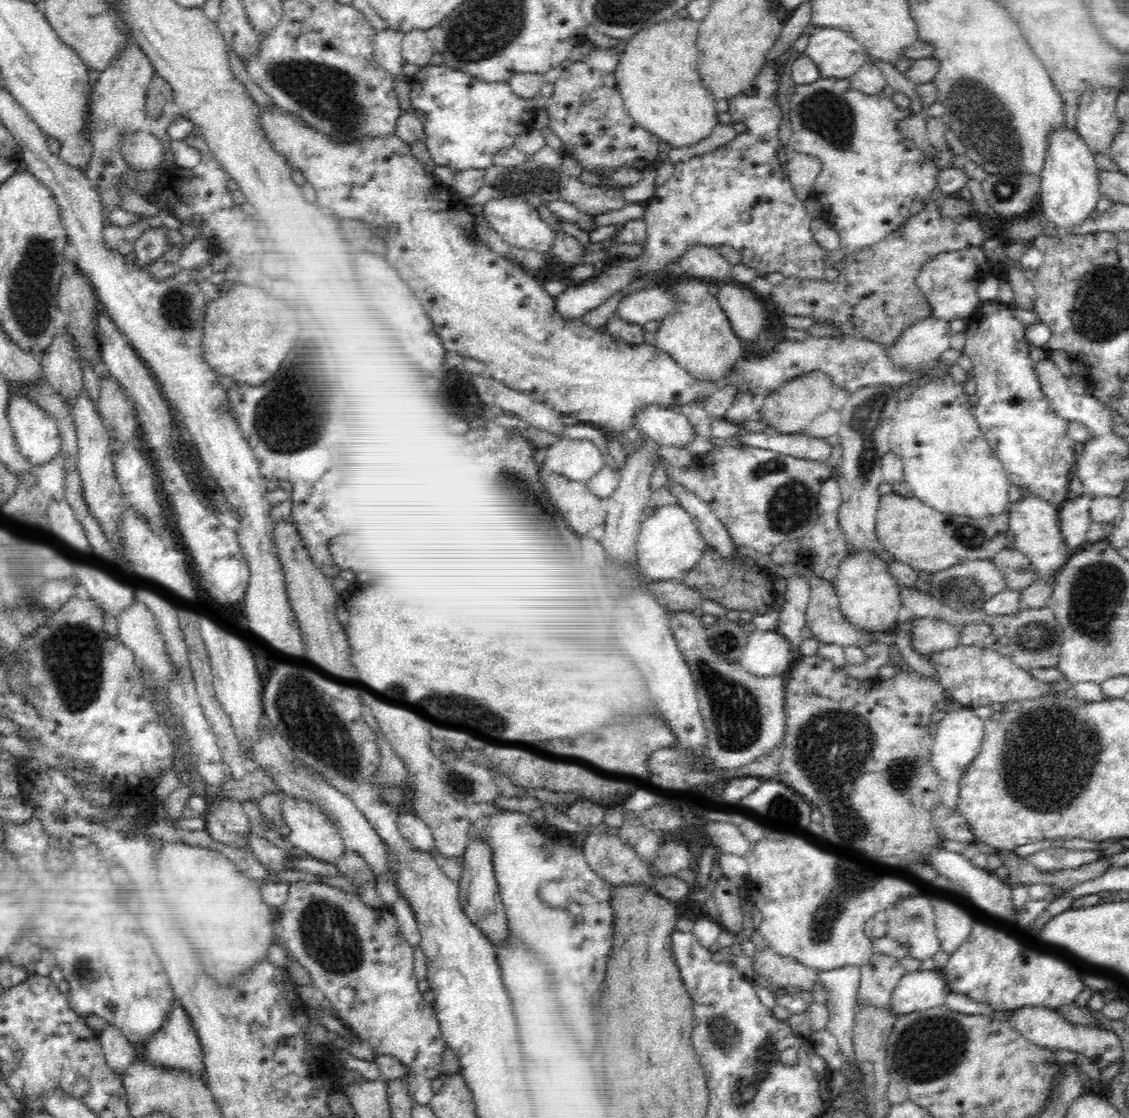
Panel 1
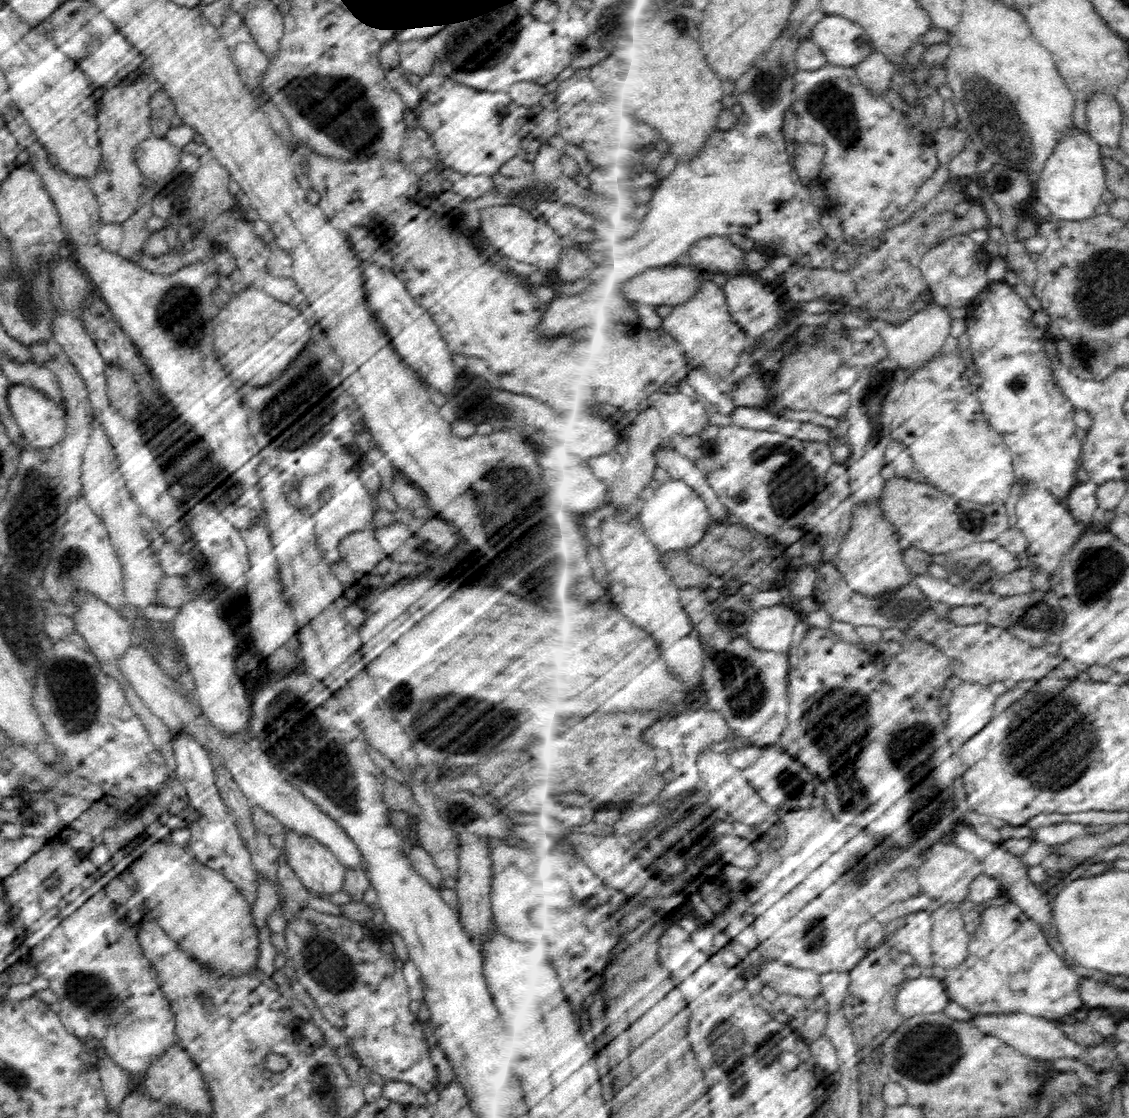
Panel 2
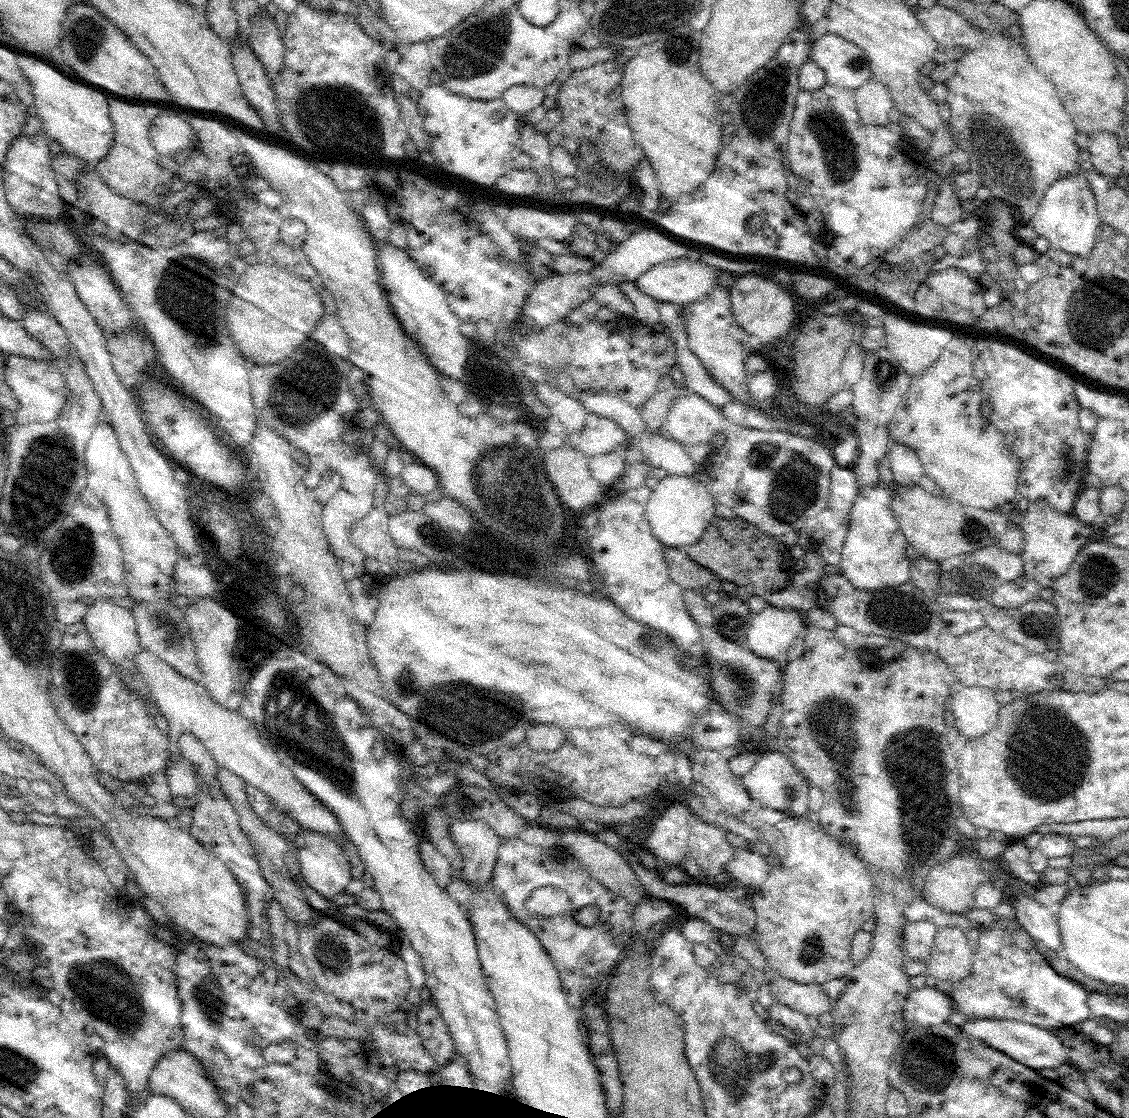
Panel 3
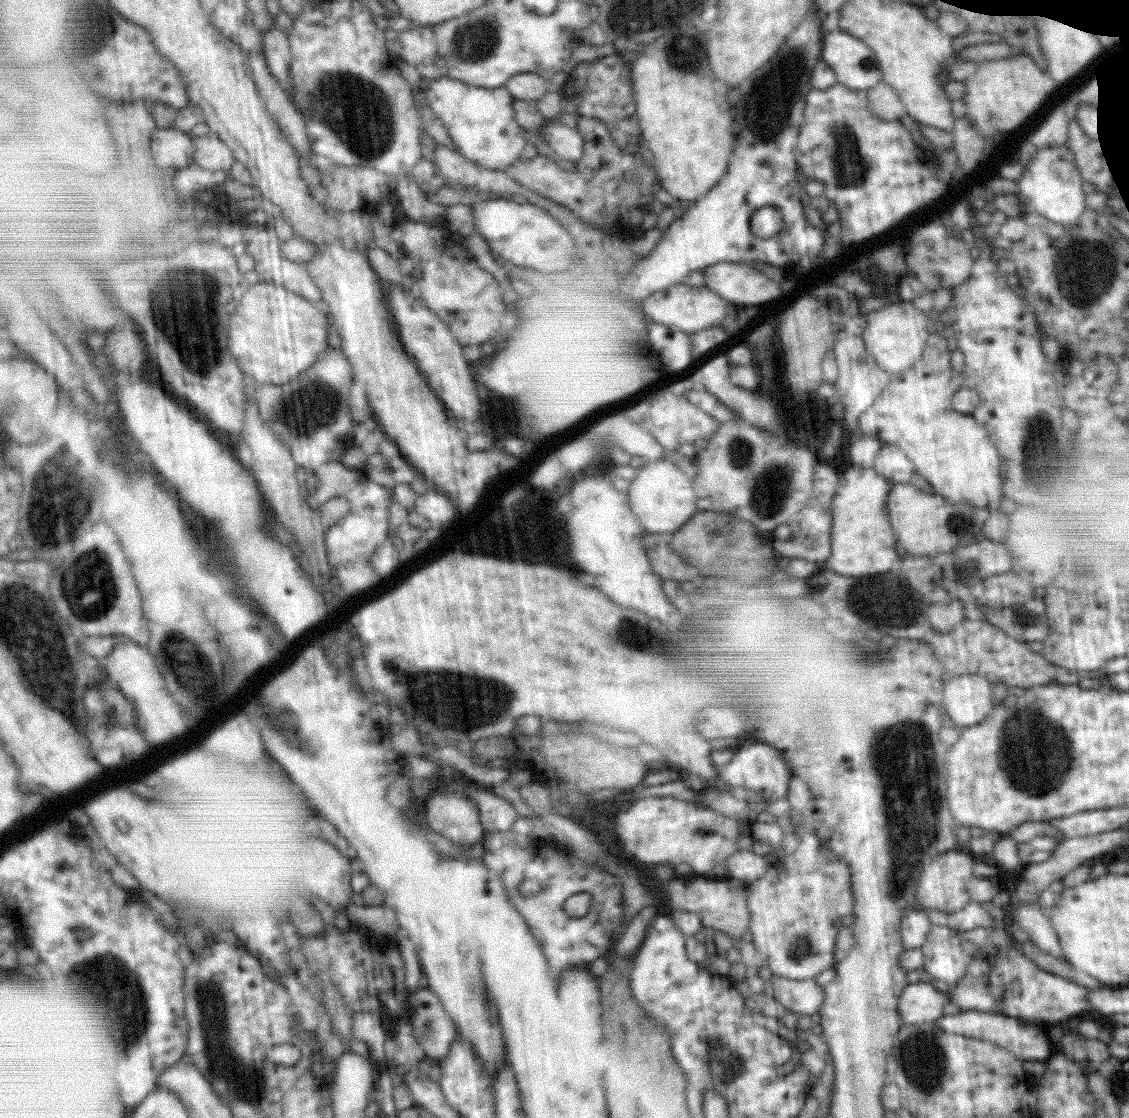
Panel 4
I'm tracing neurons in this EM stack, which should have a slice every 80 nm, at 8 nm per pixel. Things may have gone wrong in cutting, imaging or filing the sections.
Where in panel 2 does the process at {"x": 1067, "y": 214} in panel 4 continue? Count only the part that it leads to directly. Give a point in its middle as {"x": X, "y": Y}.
{"x": 1072, "y": 183}

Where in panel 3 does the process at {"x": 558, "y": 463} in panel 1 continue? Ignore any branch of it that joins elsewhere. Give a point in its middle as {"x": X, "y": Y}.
{"x": 599, "y": 434}

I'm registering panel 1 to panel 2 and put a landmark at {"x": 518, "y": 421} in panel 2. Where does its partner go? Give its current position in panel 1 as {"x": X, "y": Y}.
{"x": 516, "y": 419}

